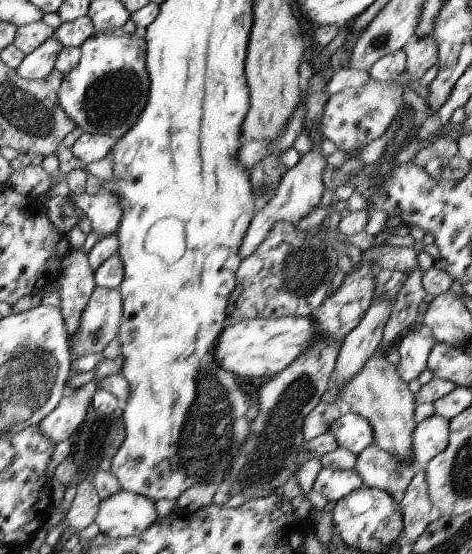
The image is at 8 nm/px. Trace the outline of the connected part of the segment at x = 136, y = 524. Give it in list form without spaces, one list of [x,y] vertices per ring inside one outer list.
[[[128,491],[101,500],[94,523],[110,538],[138,536],[156,520],[154,501]]]

